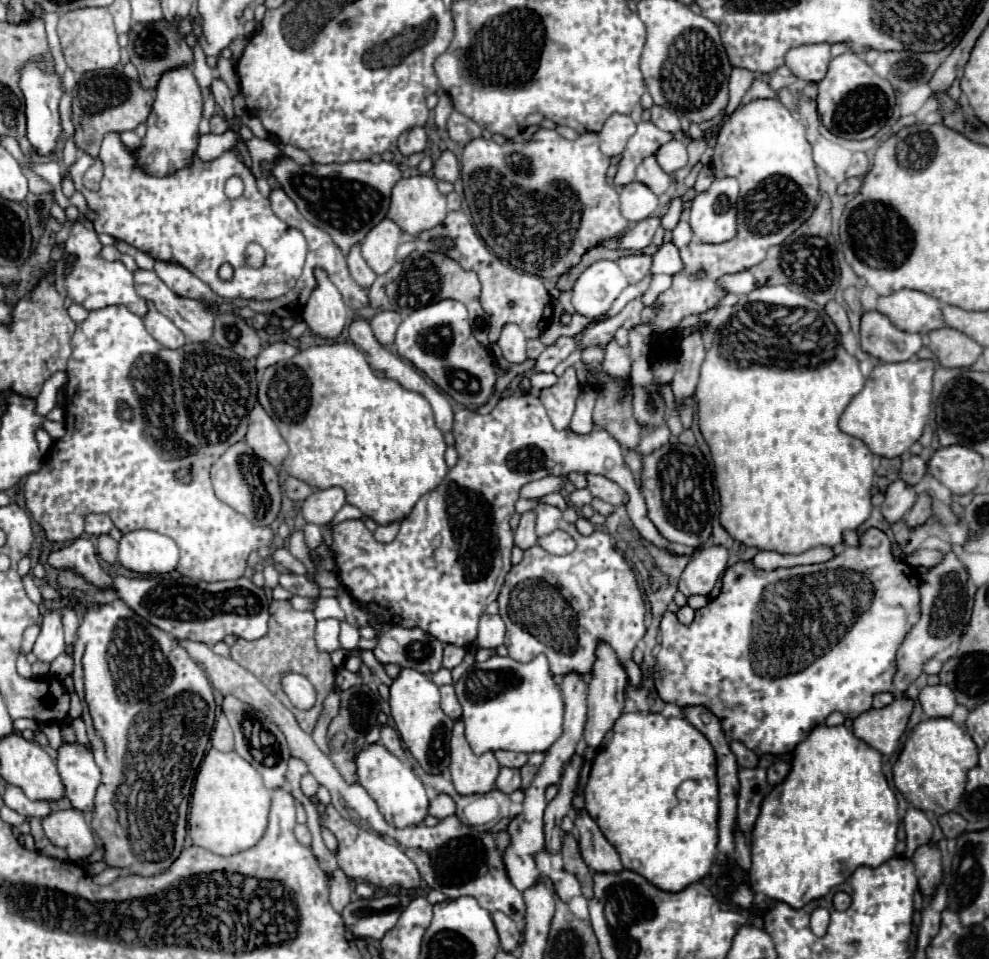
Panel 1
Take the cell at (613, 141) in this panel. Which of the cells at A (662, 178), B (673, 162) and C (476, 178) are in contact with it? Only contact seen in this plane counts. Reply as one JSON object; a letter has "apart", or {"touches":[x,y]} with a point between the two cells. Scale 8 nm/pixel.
{"A":"apart","B":"apart","C":{"touches":[601,149]}}

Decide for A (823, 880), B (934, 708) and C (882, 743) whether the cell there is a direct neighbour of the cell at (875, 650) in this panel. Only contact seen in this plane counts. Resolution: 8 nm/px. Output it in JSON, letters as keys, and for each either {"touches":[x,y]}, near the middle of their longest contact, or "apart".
{"A":{"touches":[807,735]},"B":"apart","C":{"touches":[861,713]}}

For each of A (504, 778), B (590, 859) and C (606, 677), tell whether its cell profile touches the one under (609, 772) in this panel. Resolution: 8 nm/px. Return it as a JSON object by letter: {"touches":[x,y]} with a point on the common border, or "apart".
{"A":"apart","B":{"touches":[605,837]},"C":{"touches":[616,720]}}

